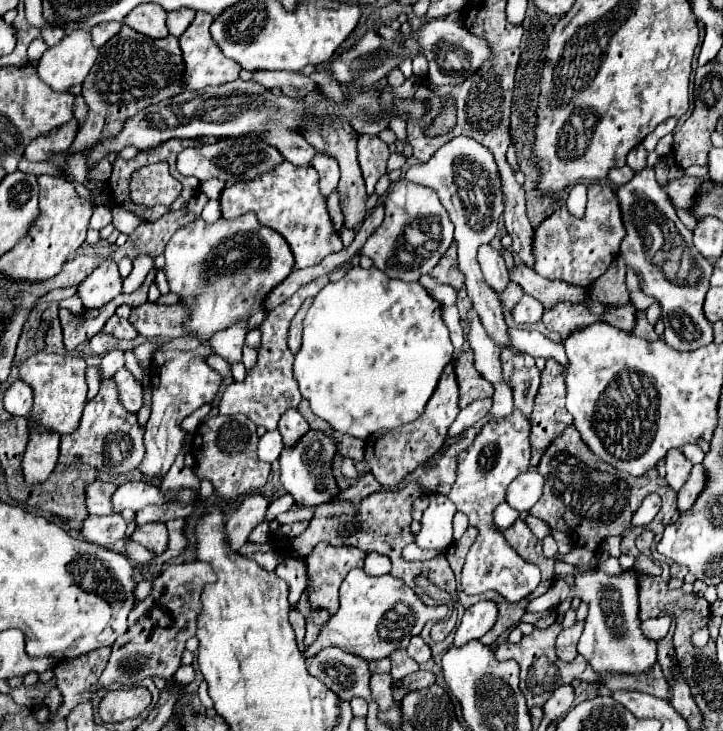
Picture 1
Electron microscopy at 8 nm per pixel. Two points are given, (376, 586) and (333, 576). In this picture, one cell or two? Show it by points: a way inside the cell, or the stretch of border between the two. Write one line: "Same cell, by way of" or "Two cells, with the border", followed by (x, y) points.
Two cells, with the border (330, 614), (335, 614), (339, 608), (340, 588), (349, 571), (352, 571), (354, 568), (363, 568)

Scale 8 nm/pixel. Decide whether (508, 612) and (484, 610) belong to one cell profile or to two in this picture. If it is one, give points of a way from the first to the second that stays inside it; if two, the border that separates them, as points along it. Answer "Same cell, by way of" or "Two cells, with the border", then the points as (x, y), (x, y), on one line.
Two cells, with the border (468, 607), (474, 605), (475, 603), (478, 603), (479, 601), (495, 601), (498, 604), (499, 613), (497, 617), (497, 622), (479, 640)

